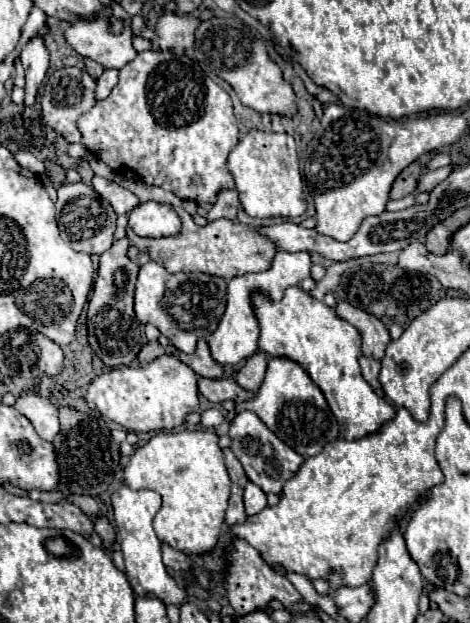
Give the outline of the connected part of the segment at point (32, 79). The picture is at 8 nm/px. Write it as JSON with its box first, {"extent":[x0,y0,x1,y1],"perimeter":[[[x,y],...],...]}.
{"extent":[21,32,49,106],"perimeter":[[[37,32],[21,50],[21,62],[25,68],[27,84],[25,84],[25,106],[31,106],[35,102],[35,94],[39,84],[43,82],[47,68],[49,68],[49,50],[45,46],[45,36]]]}

